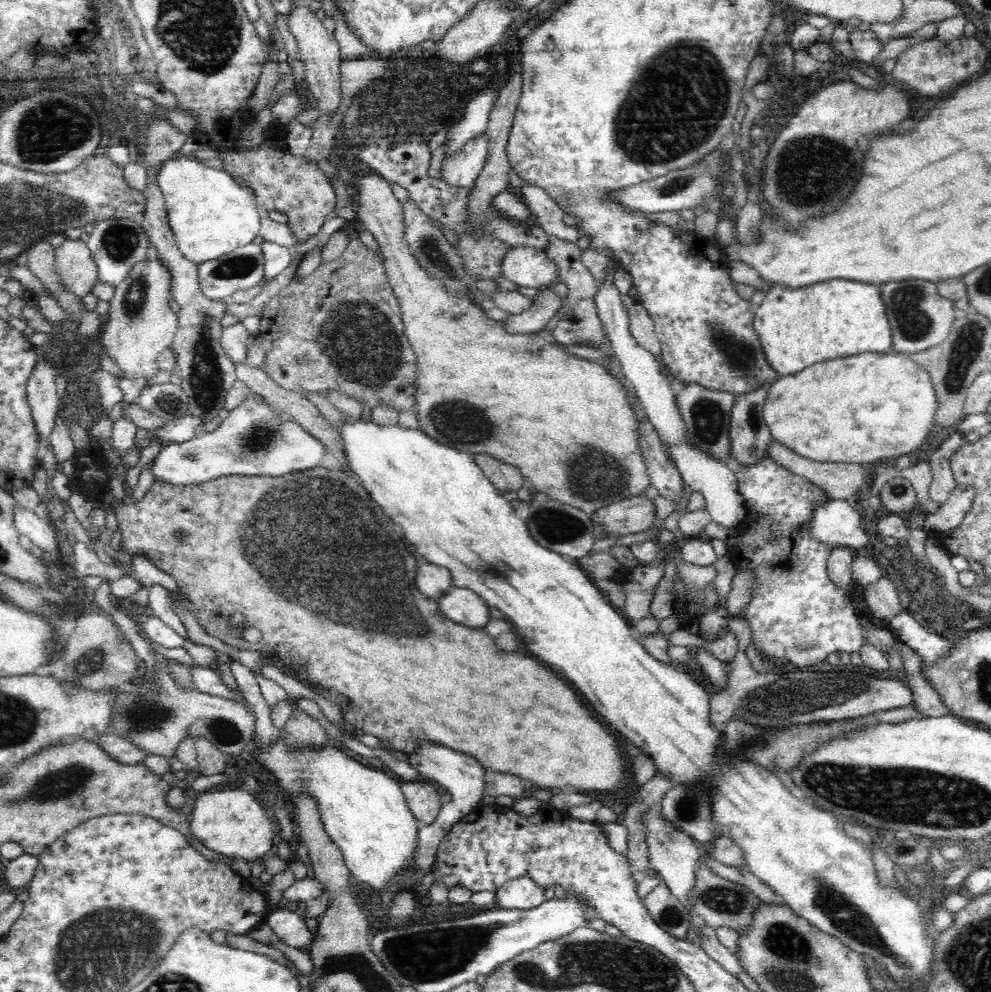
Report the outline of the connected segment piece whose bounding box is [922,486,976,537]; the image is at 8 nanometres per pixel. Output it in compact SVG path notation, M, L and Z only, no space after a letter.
M957 486L950 498L934 514L926 515L922 529L930 537L934 533L956 528L970 510L975 496L974 487Z

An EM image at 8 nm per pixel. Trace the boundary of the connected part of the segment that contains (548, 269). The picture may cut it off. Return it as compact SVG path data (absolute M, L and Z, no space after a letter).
M516 246L506 251L501 272L518 286L541 288L551 286L559 278L559 270L545 253L529 246Z

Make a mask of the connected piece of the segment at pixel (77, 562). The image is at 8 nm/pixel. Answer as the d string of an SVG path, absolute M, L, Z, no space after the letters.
M76 542L73 546L75 576L82 580L85 576L99 576L109 582L120 583L124 571L120 567L108 565L84 542Z

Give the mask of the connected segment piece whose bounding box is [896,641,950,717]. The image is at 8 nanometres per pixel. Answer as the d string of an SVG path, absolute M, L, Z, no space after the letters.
M899 641L898 647L902 654L903 672L910 689L912 689L912 705L920 711L923 717L939 717L950 715L950 709L944 705L938 691L926 682L924 672L921 672L921 659L910 646Z

